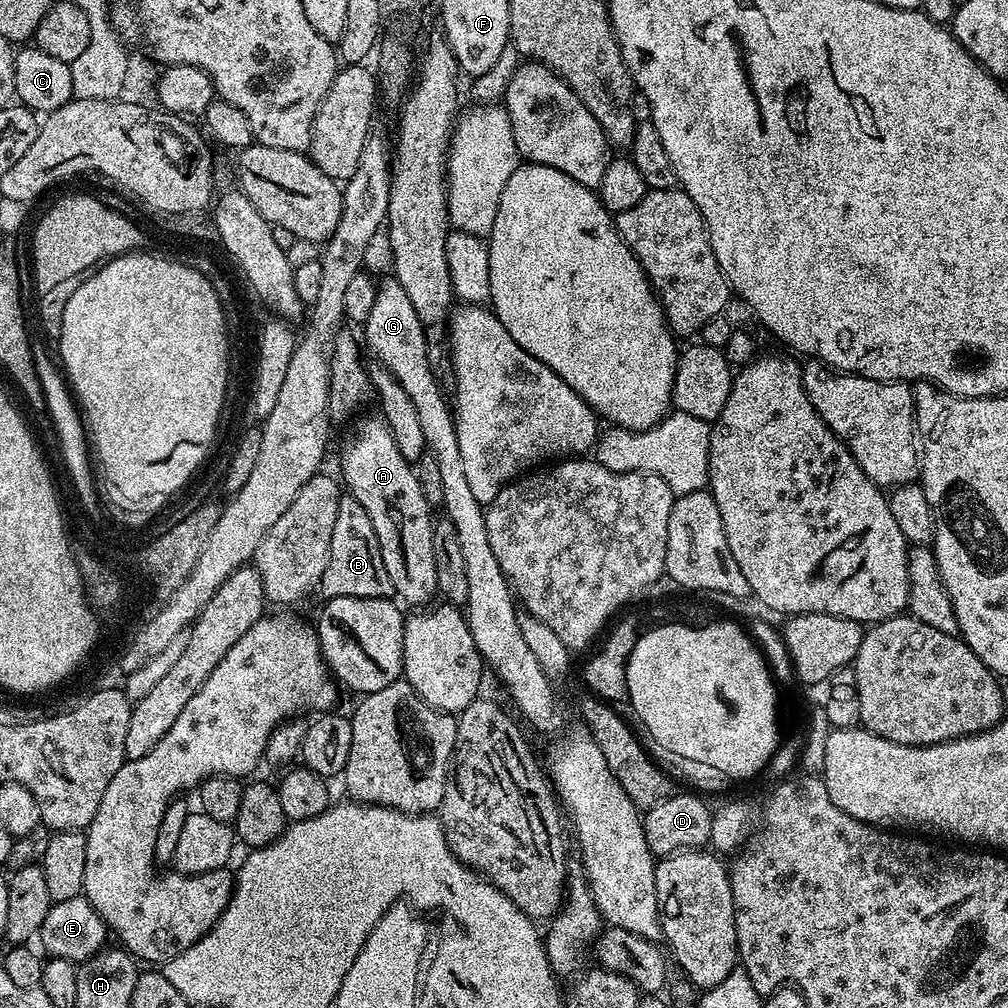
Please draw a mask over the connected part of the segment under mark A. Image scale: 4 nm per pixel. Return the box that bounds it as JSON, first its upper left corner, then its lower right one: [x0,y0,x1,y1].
[340,414,438,605]

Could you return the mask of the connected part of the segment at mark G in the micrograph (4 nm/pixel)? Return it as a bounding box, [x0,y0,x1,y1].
[362,278,564,732]

